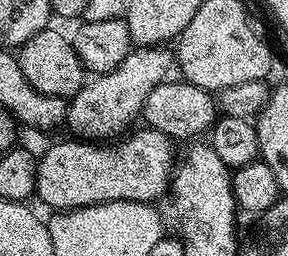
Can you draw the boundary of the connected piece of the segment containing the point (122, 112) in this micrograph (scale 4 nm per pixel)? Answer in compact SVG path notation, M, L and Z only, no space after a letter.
M144 45L132 48L129 55L113 71L92 76L84 84L81 91L77 91L75 97L70 98L67 108L67 125L70 126L80 138L83 139L105 139L101 137L111 137L114 133L122 134L127 124L131 120L138 118L143 111L145 99L149 99L149 91L157 87L162 81L168 80L170 69L173 69L173 53L170 48L161 45Z

